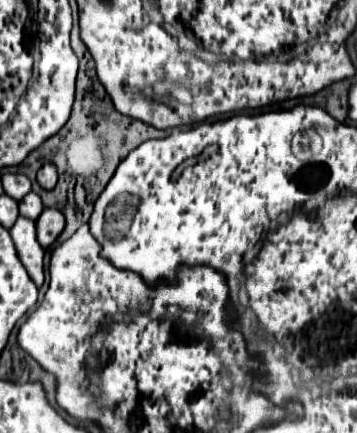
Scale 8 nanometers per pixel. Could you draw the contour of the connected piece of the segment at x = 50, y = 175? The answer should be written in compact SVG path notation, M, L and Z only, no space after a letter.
M51 163L43 165L43 167L39 169L39 173L37 173L37 181L39 181L39 185L41 185L43 189L51 191L51 189L55 187L55 183L57 183L57 169L55 169L55 165L51 165Z

